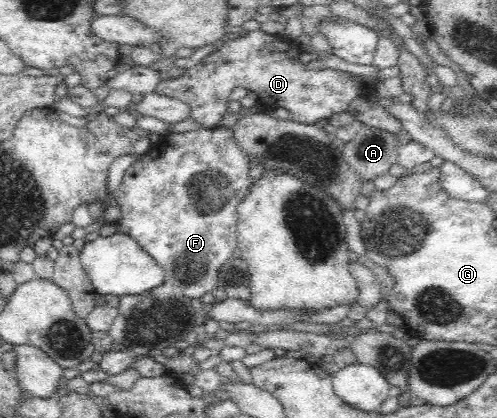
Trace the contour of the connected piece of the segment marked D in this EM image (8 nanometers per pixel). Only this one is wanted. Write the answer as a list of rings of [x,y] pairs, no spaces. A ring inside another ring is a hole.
[[[261,30],[243,33],[238,39],[224,43],[218,51],[205,57],[196,66],[187,69],[181,79],[166,81],[162,77],[155,92],[169,98],[174,98],[188,106],[188,118],[194,123],[200,125],[200,130],[215,130],[222,125],[222,118],[229,113],[228,104],[231,100],[231,93],[236,87],[244,87],[248,92],[254,92],[258,95],[262,103],[268,107],[284,107],[288,109],[290,118],[298,123],[314,124],[320,119],[332,119],[338,113],[348,111],[350,101],[356,97],[365,96],[363,92],[357,89],[357,86],[344,72],[333,69],[321,69],[320,71],[306,71],[300,64],[298,56],[303,50],[290,40],[284,39],[282,35],[268,35]]]

